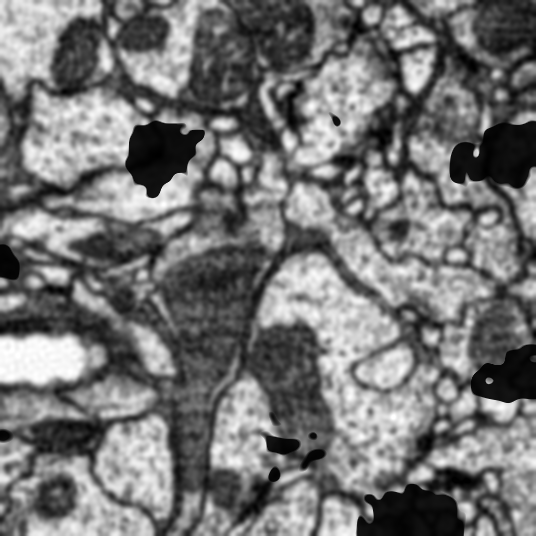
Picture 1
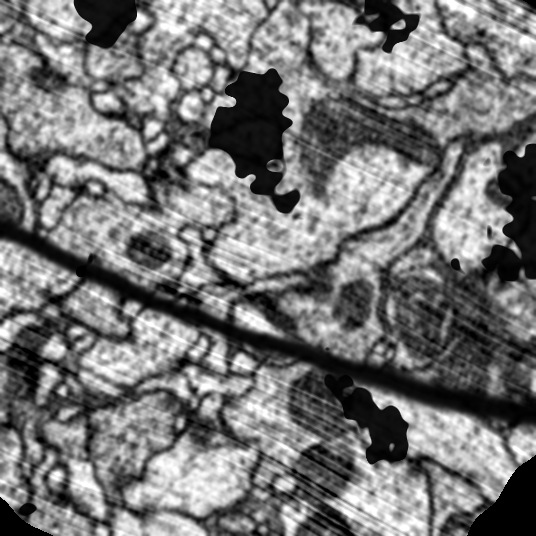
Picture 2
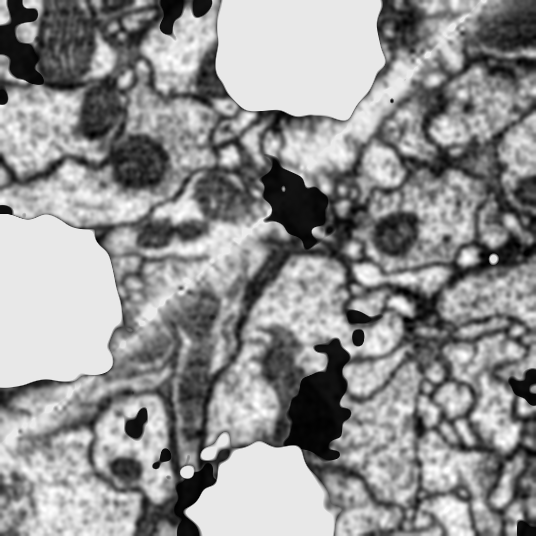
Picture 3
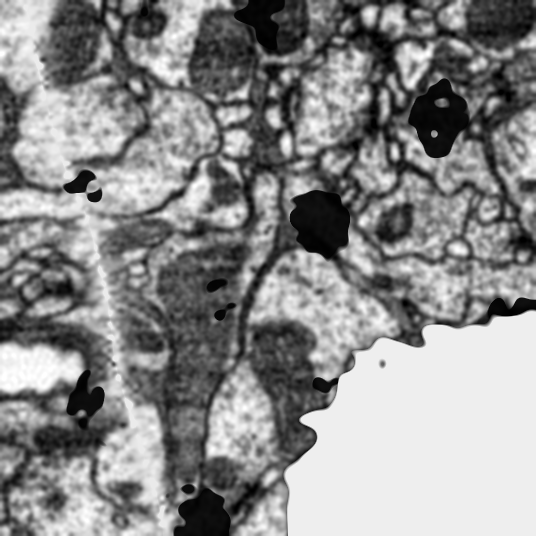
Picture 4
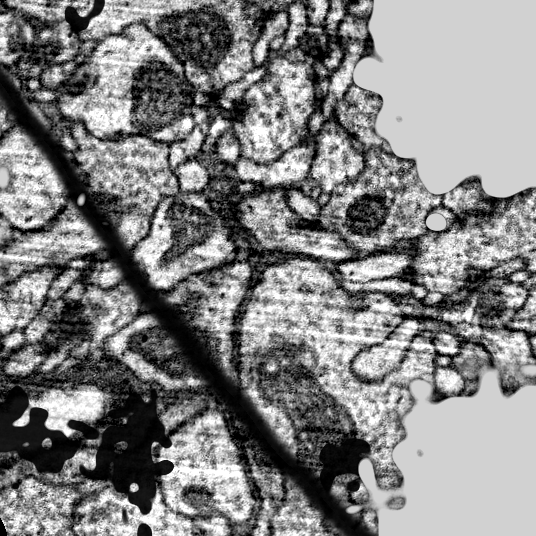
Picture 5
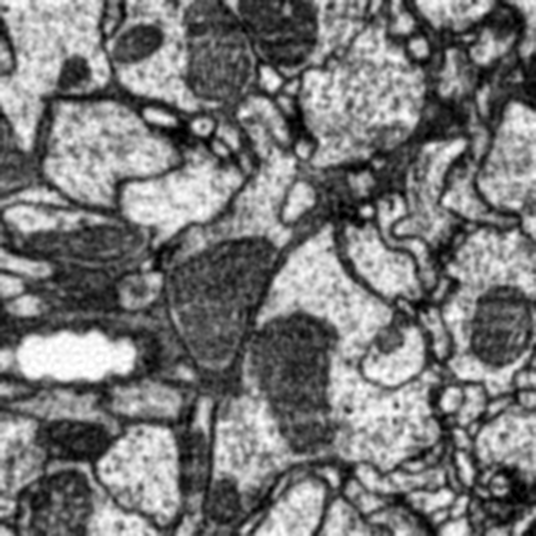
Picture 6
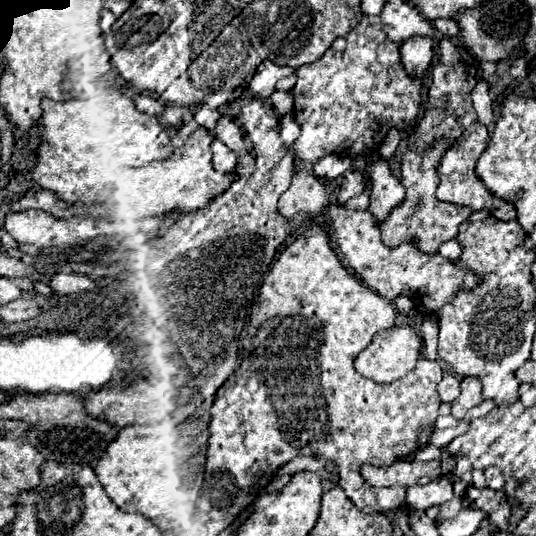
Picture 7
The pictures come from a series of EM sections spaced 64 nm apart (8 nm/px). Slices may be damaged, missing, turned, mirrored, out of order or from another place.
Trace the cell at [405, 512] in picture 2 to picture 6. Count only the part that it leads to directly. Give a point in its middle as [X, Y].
[93, 144]

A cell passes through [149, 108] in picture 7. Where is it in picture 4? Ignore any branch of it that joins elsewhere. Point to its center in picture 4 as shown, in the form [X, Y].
[135, 82]

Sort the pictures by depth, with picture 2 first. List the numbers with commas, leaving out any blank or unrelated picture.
2, 3, 5, 4, 1, 7, 6

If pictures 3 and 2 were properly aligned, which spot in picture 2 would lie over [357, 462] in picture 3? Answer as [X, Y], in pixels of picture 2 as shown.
[304, 67]

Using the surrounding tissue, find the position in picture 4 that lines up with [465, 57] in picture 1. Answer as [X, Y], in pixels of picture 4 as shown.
[463, 49]

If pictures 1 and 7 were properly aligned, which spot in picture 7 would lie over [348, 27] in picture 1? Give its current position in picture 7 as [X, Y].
[346, 20]

